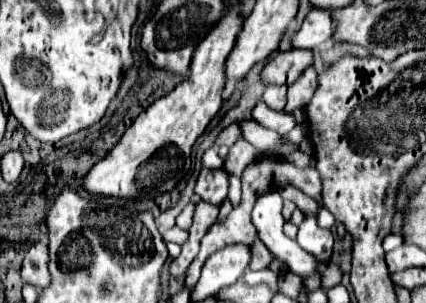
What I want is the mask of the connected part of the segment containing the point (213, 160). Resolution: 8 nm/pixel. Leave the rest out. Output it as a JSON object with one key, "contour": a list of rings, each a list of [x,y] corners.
{"contour":[[[210,148],[210,150],[206,150],[206,152],[204,152],[204,156],[202,156],[202,162],[204,162],[204,166],[220,168],[220,166],[224,164],[224,158],[222,158],[222,156],[218,156],[216,148]]]}

